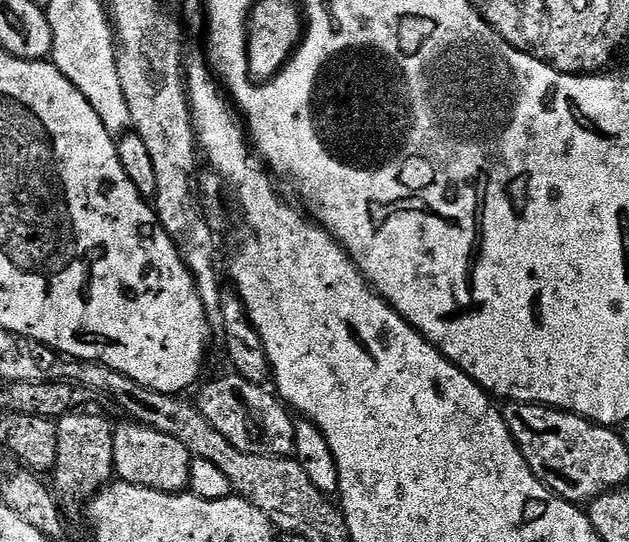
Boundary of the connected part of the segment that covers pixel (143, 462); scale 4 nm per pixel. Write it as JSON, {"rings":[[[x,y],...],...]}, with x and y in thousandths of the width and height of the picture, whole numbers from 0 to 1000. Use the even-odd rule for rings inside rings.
{"rings":[[[197,779],[183,784],[181,808],[181,871],[196,891],[226,897],[253,908],[291,910],[302,889],[302,860],[307,841],[270,801],[235,790],[229,782]]]}

